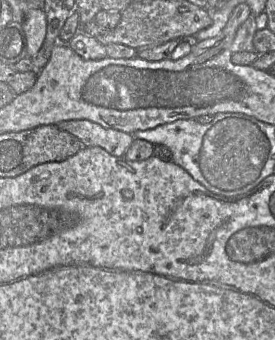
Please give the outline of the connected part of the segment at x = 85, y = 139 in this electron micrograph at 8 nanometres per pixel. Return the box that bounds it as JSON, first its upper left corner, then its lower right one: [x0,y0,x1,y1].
[56,120,134,157]

